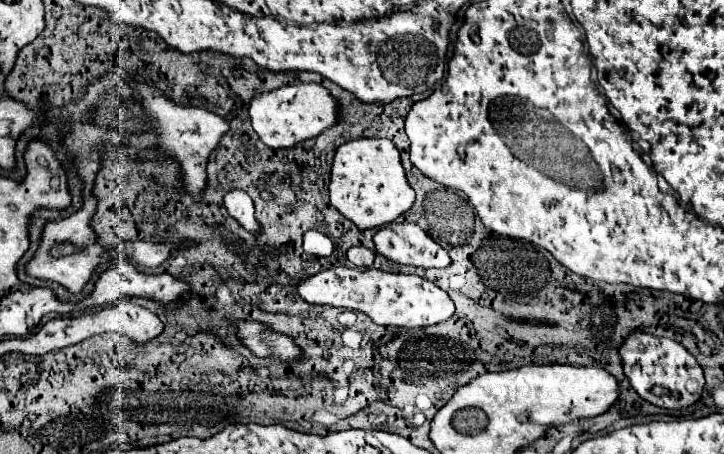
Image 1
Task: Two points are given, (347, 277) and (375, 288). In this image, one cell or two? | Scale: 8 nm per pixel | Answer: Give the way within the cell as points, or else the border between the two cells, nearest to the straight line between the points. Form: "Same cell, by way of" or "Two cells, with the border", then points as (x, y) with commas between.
Same cell, by way of (351, 286)

